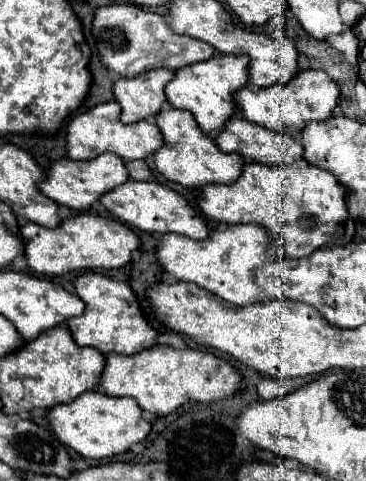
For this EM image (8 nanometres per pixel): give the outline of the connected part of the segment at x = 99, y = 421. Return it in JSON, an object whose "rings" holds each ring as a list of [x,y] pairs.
{"rings":[[[84,392],[72,402],[52,406],[48,410],[48,424],[62,444],[92,460],[122,454],[150,432],[150,422],[142,420],[142,410],[132,398],[112,398],[102,392]]]}

